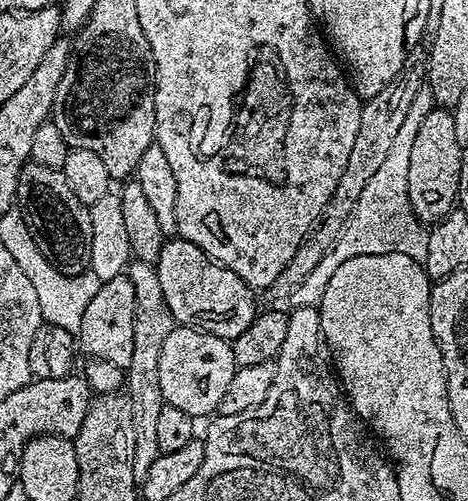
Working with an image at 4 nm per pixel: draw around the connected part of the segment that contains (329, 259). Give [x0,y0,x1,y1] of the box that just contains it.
[288,89,434,307]

